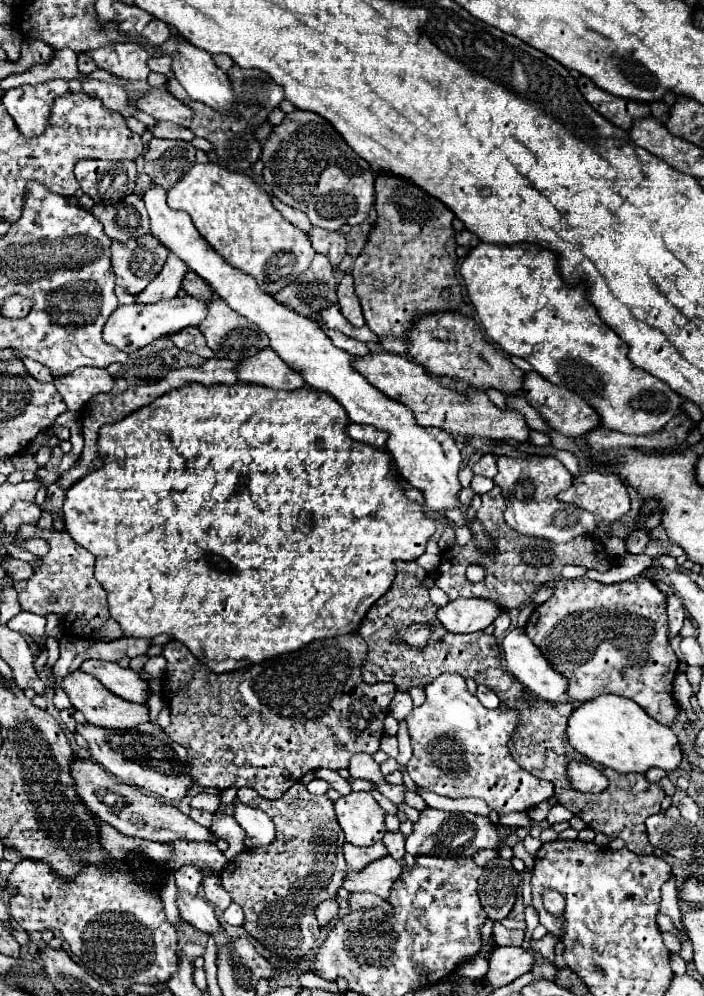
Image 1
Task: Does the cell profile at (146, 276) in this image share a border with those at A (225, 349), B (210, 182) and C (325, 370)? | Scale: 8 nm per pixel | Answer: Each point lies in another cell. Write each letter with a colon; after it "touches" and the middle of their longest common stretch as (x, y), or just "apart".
A: apart
B: apart
C: touches (159, 241)

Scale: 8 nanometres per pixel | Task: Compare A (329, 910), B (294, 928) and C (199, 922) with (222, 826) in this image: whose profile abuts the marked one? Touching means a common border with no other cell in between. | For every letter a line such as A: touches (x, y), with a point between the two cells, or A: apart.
A: apart
B: touches (238, 854)
C: apart

